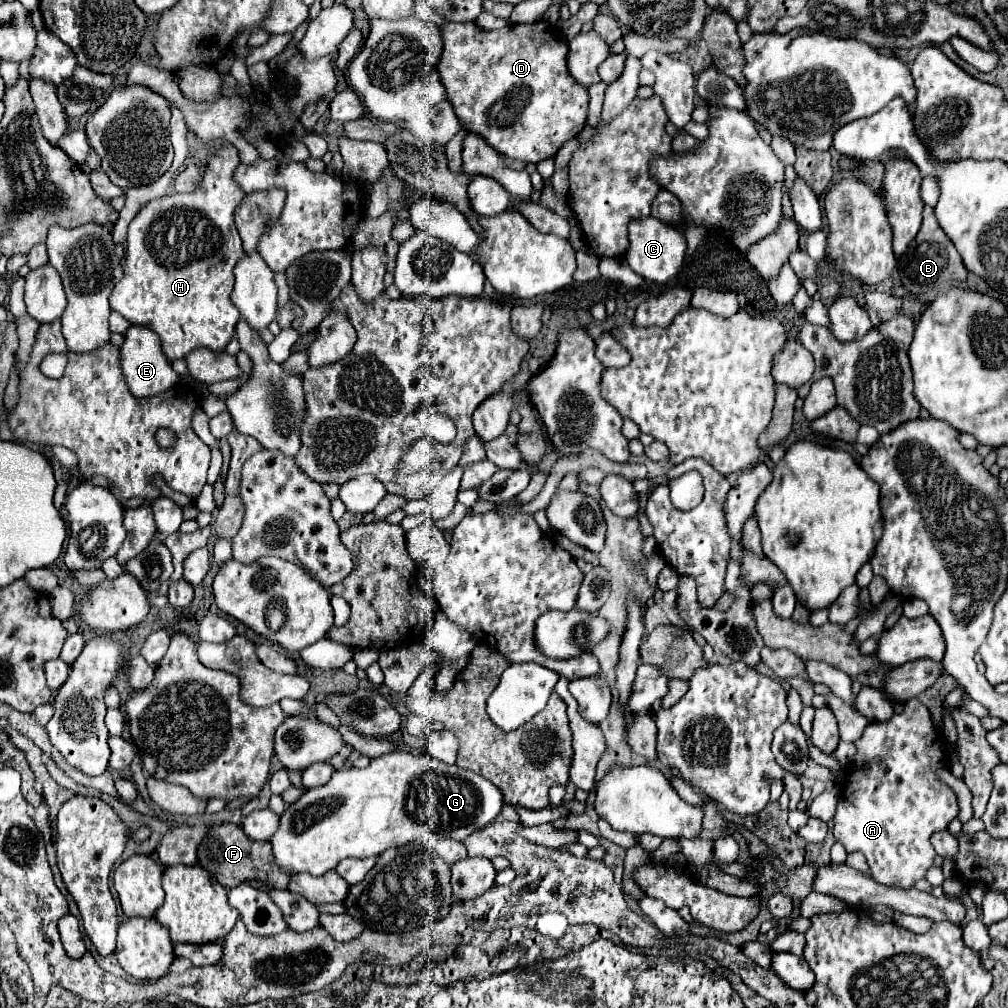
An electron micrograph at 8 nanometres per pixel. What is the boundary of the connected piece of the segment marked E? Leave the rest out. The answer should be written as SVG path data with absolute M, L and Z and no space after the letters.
M132 325L124 333L124 343L120 347L120 369L128 385L128 391L138 399L158 395L170 389L178 381L178 375L172 371L168 359L164 357L160 349L160 339L154 335L154 331L150 331L148 327L140 327L140 325Z

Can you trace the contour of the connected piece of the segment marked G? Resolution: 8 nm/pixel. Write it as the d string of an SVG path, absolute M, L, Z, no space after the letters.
M392 751L376 759L370 759L370 765L364 769L336 769L326 787L304 791L302 799L298 799L298 803L292 803L282 813L280 827L274 839L270 839L270 843L274 847L274 861L286 871L324 875L346 857L378 857L386 849L414 843L414 829L418 829L418 823L428 825L440 837L450 837L454 841L464 843L474 831L480 831L486 825L494 823L502 805L504 797L500 789L472 771L462 771L456 765L438 763L428 755L414 757L406 751Z

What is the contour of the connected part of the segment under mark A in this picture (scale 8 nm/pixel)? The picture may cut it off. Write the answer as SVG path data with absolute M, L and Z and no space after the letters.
M912 699L904 705L902 713L894 713L890 721L870 723L862 737L856 741L856 759L846 769L846 783L840 795L840 803L834 815L834 837L844 845L848 853L860 851L874 875L874 881L888 887L910 889L918 879L926 875L932 867L932 859L936 857L930 835L936 831L944 831L948 823L958 815L958 801L952 789L944 787L936 781L936 769L946 765L946 757L942 751L944 739L932 727L928 709Z

